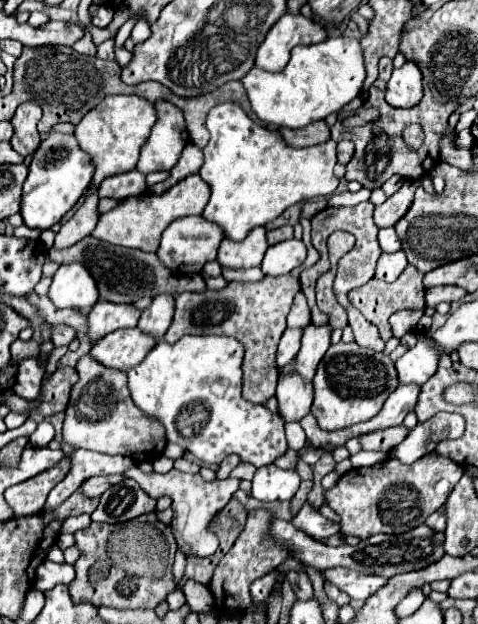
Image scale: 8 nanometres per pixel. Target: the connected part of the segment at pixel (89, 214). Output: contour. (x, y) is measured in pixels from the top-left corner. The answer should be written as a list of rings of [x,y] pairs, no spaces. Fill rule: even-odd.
[[[90,187],[87,190],[86,201],[84,205],[74,213],[74,217],[70,221],[66,221],[62,225],[62,229],[58,231],[56,239],[54,239],[54,249],[64,249],[70,247],[74,243],[78,243],[80,239],[84,239],[86,235],[90,235],[98,223],[98,188]]]

